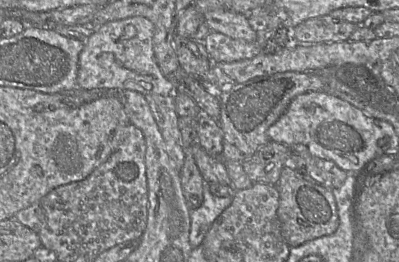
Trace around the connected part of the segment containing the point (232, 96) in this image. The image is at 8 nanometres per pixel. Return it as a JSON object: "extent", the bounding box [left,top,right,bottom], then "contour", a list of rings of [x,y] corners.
{"extent":[218,72,325,163],"contour":[[[304,72],[275,73],[222,89],[218,118],[223,132],[223,151],[220,158],[224,162],[243,163],[270,141],[267,135],[268,128],[280,118],[296,96],[322,91],[325,91],[325,78]]]}

